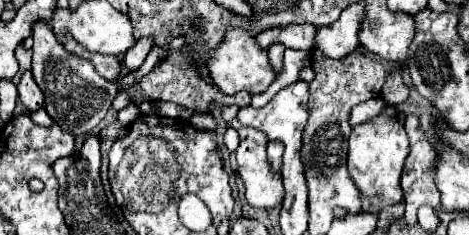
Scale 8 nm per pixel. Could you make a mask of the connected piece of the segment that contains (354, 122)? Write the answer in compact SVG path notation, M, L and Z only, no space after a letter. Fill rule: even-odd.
M378 96L378 98L372 98L368 102L362 102L360 106L352 108L352 114L350 114L350 126L358 126L360 122L370 122L372 118L376 118L382 110L384 110L384 100Z

